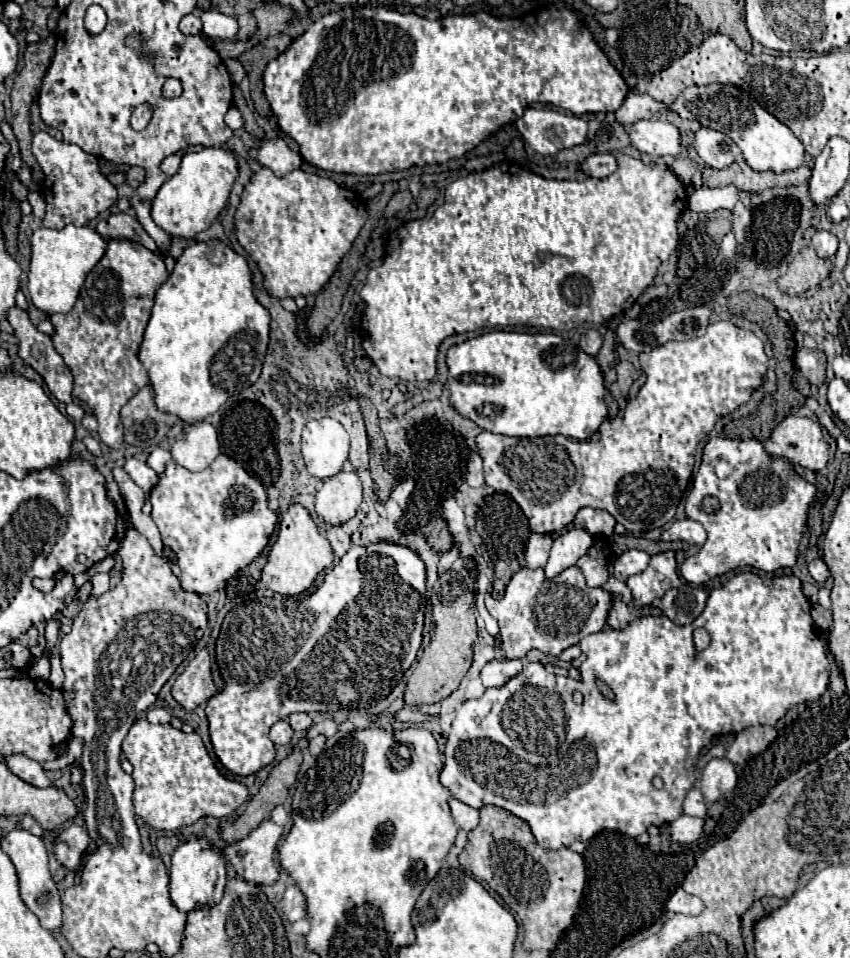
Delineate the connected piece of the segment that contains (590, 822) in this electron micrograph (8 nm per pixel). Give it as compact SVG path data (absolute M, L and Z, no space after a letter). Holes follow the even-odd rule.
M740 572L736 574L730 582L726 582L724 586L710 590L706 608L702 612L702 616L698 616L688 628L686 632L692 632L698 626L704 626L710 634L710 646L696 654L694 650L693 635L690 638L683 638L684 628L676 626L674 622L670 622L666 616L646 616L640 620L634 620L632 624L628 624L624 630L612 630L610 626L604 626L600 632L596 634L588 634L586 638L580 640L580 648L582 652L588 656L584 660L584 664L580 666L582 672L582 682L574 682L570 678L563 678L550 674L540 662L530 662L524 666L524 670L514 676L510 680L510 684L504 684L502 688L488 688L484 692L482 698L476 700L468 700L464 702L458 710L456 710L456 718L452 722L452 730L448 736L448 744L446 744L446 760L440 772L440 782L450 790L450 794L472 806L472 808L482 808L486 804L494 804L500 806L512 814L516 814L518 818L526 820L532 828L532 834L536 836L538 844L550 850L556 850L560 846L569 847L572 842L589 843L592 836L596 836L600 830L618 830L624 832L628 836L640 836L648 830L650 824L662 826L666 822L674 822L680 814L682 814L682 800L686 796L686 790L696 782L698 778L698 770L696 770L696 760L700 750L710 744L710 740L718 734L738 734L740 730L748 728L748 726L774 726L780 718L784 718L784 714L800 704L800 702L810 702L816 700L828 686L828 678L830 678L830 660L828 660L828 652L824 648L824 642L818 638L816 630L814 630L814 620L810 616L810 602L808 598L802 594L802 584L796 576L772 576L770 580L762 580L760 576L752 574L752 572ZM602 680L604 684L608 684L614 694L616 700L608 700L602 696L602 692L598 690L596 682ZM574 692L580 692L584 696L584 702L578 706L573 700ZM654 776L662 776L664 780L664 788L656 790L652 786L652 778Z

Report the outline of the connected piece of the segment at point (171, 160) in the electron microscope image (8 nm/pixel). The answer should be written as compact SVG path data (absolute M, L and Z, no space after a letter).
M168 156L168 158L164 158L162 160L162 164L160 164L160 170L166 174L166 176L174 176L176 174L176 170L178 170L178 166L180 166L180 156Z

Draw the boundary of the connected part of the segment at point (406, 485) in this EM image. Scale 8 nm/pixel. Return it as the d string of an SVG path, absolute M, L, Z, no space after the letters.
M410 478L410 480L400 482L400 484L394 488L394 492L392 492L390 496L394 498L402 509L405 509L414 492L414 488L415 481Z

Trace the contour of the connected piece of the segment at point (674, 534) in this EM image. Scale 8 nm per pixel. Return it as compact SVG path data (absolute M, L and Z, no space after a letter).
M684 518L684 520L676 520L668 530L664 530L660 534L660 540L664 540L664 542L682 540L682 542L688 542L688 544L702 546L706 542L706 530L704 530L702 524Z

